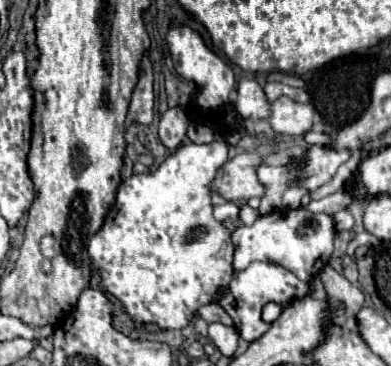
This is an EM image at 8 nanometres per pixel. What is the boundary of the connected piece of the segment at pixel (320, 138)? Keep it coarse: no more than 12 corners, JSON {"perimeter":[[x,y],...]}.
{"perimeter":[[307,132],[305,144],[331,144],[325,132]]}

